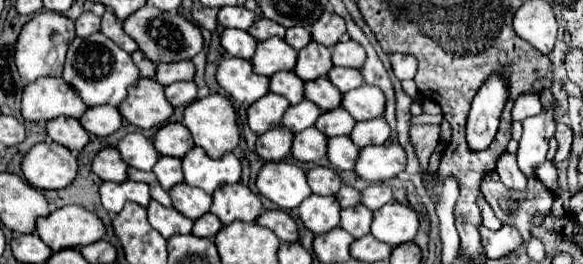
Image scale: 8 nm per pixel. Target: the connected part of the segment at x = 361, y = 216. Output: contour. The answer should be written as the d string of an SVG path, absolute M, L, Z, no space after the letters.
M362 203L342 209L340 213L340 227L346 229L356 239L370 233L370 223L372 223L372 211L366 209Z

